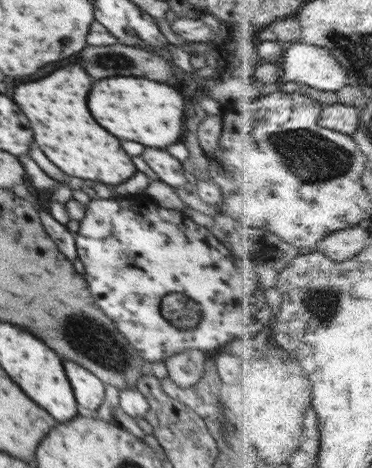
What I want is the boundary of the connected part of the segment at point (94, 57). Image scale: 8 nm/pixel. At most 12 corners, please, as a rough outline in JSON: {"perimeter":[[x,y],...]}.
{"perimeter":[[127,45],[87,47],[69,61],[95,79],[169,81],[163,57]]}

